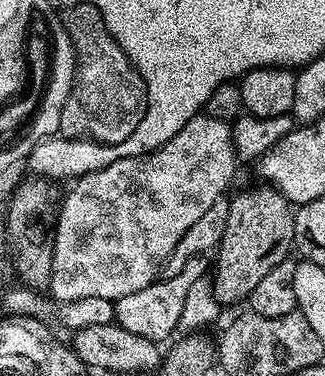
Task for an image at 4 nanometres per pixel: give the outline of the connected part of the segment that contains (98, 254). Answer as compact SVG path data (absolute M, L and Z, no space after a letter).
M203 111L188 119L159 149L141 153L139 157L121 157L116 163L108 163L108 167L81 174L70 194L61 198L58 223L54 226L49 292L54 293L55 302L76 299L115 302L159 280L163 265L188 227L227 192L236 166L232 133L231 122L209 117Z

